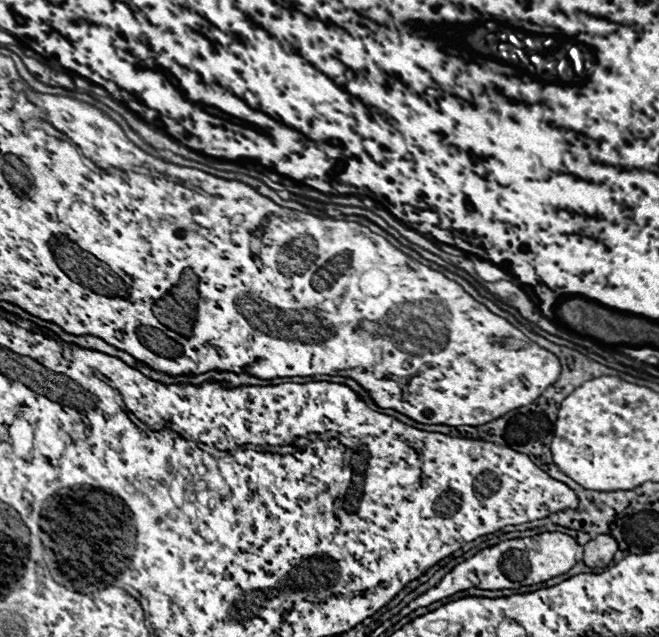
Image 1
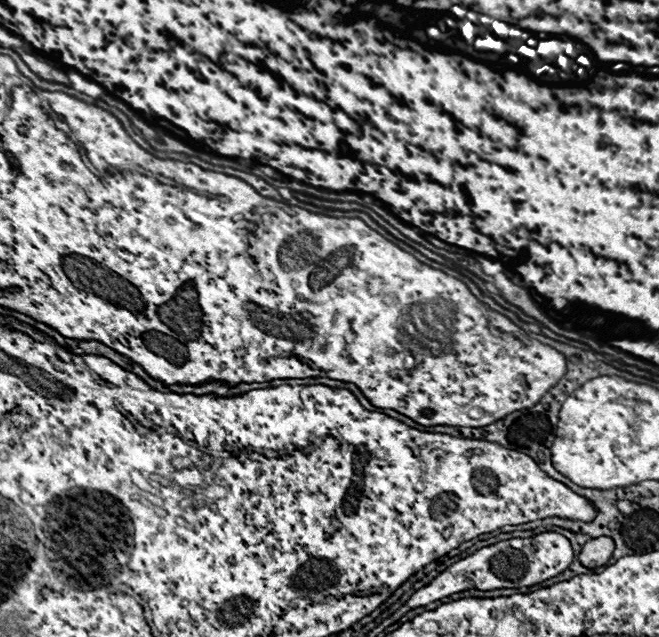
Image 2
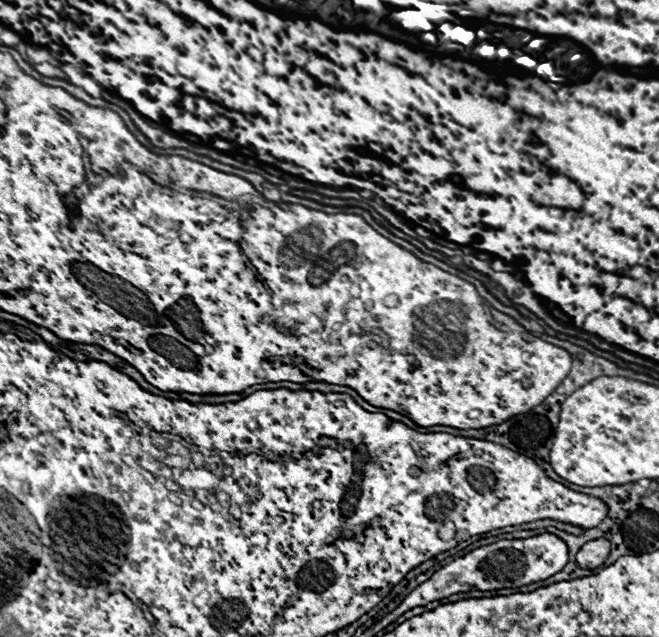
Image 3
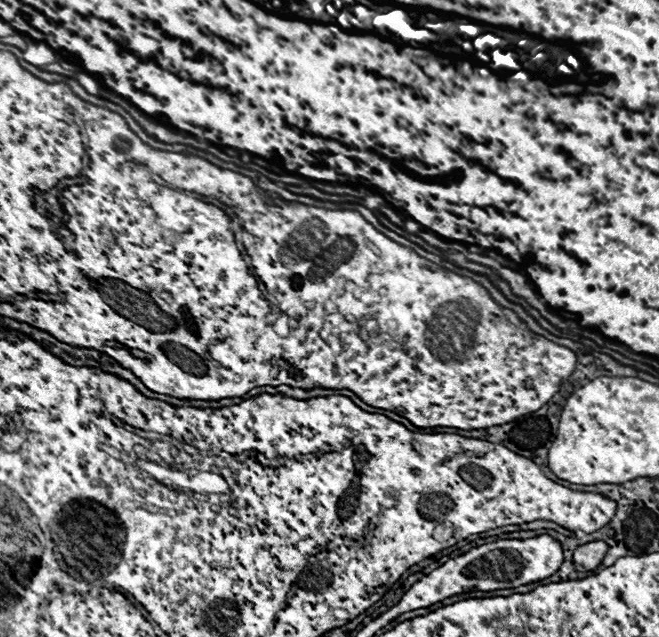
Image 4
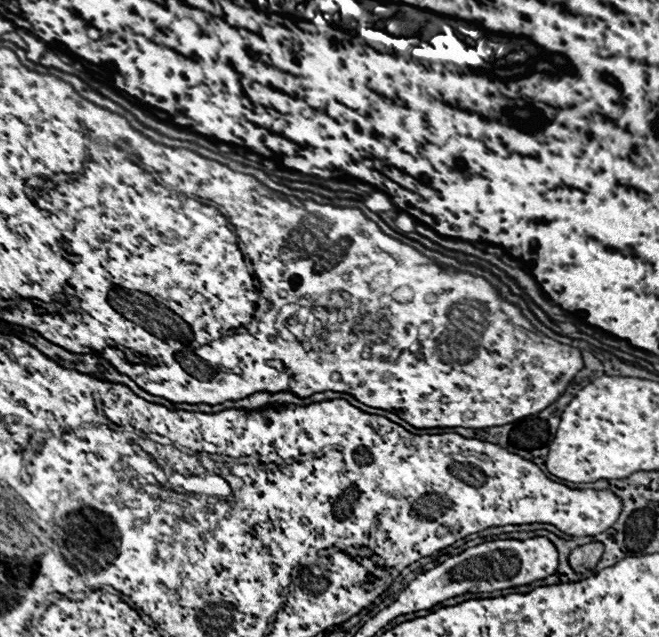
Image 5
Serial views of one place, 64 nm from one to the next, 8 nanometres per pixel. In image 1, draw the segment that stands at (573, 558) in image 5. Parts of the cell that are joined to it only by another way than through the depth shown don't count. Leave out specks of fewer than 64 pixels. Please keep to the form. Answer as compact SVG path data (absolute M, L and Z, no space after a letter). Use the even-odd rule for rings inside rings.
M600 534L584 546L582 562L592 568L604 568L612 562L616 550L618 550L618 542L608 534Z

